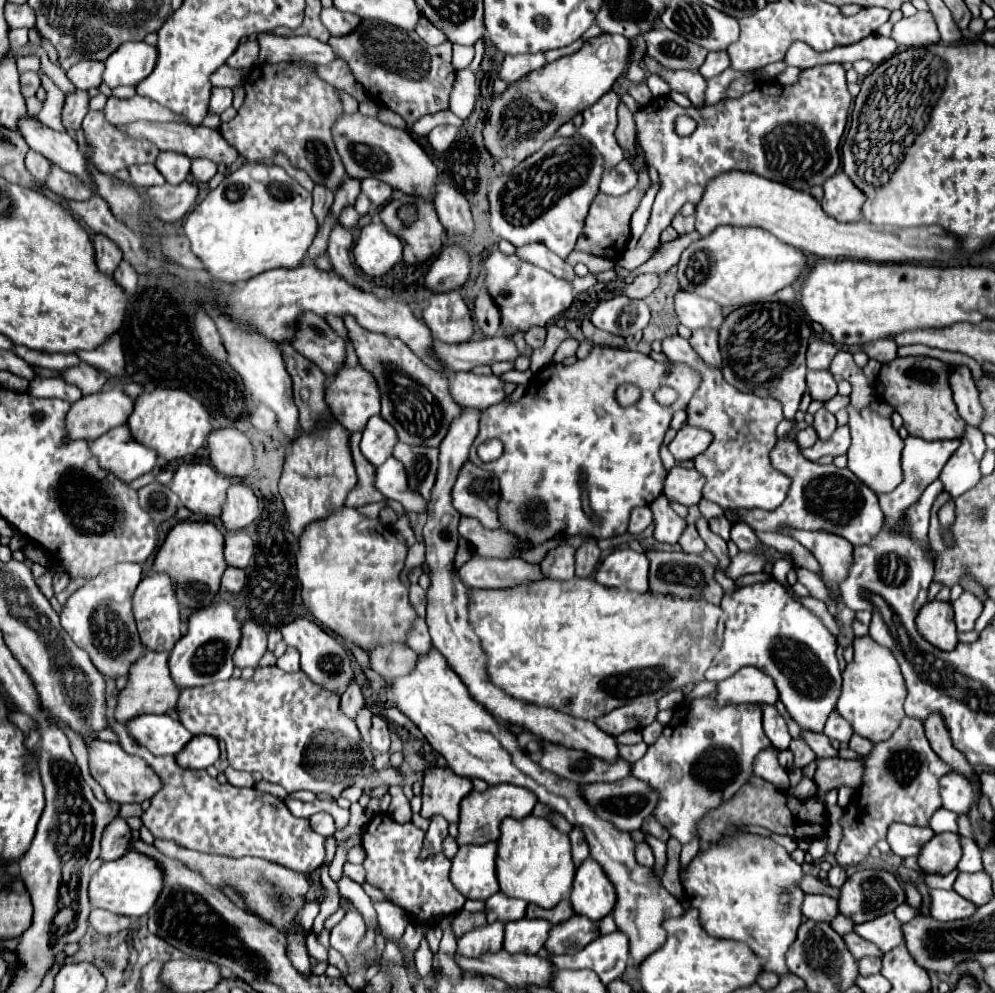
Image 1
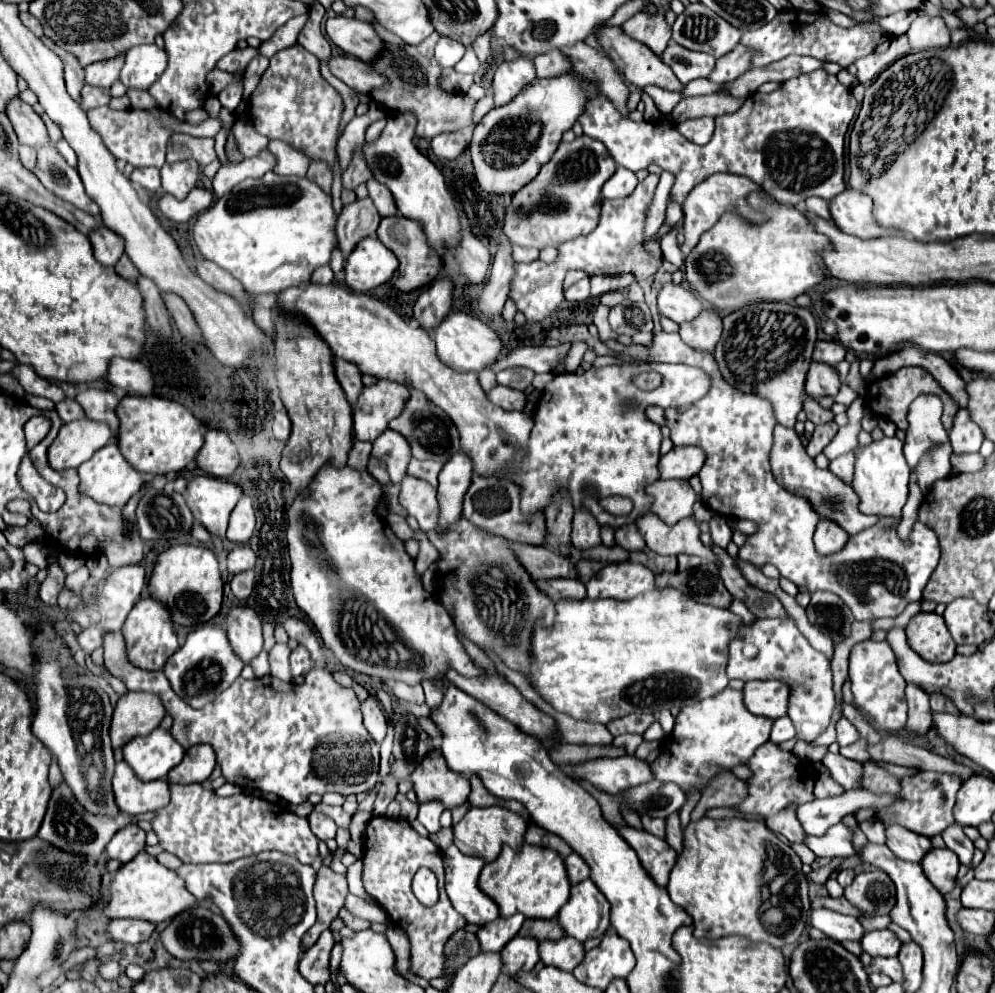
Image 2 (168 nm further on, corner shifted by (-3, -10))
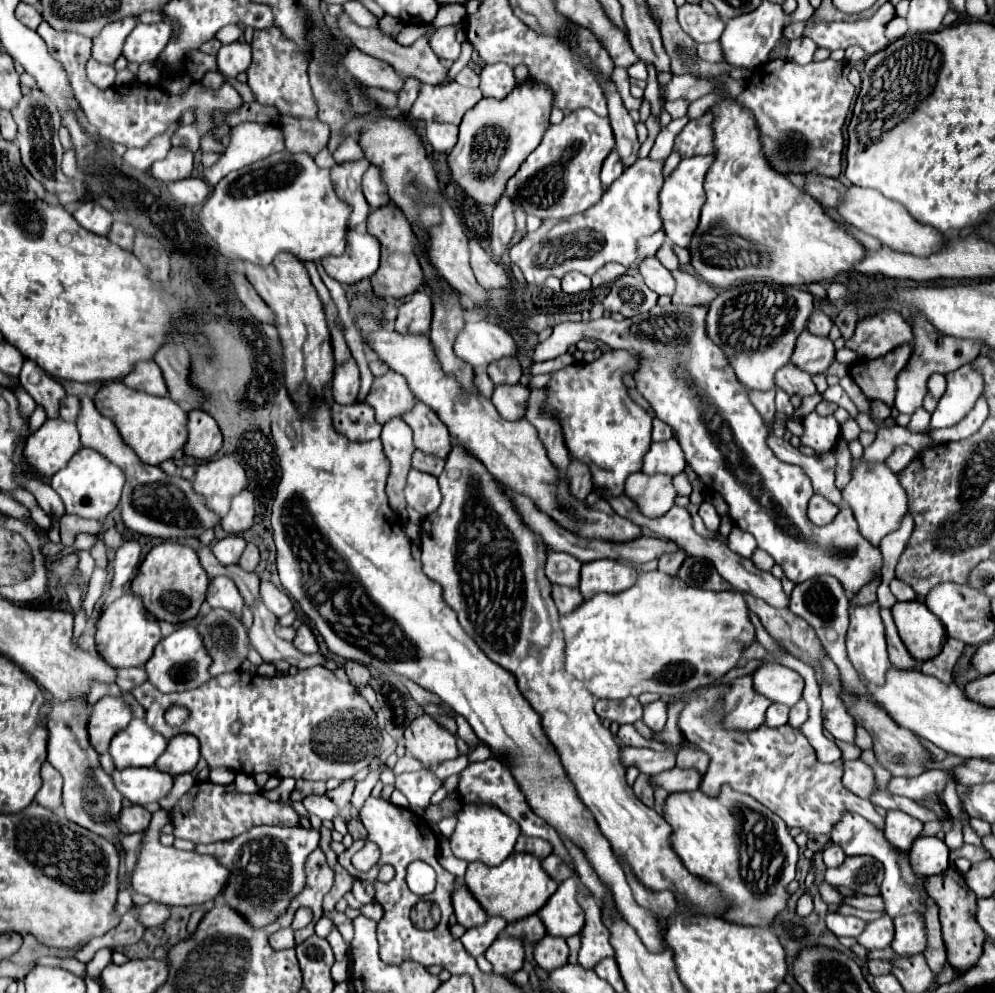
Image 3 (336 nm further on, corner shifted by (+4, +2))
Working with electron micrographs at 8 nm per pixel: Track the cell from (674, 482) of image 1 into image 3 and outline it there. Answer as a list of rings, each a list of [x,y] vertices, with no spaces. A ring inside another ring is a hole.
[[[636,472],[626,480],[626,496],[630,496],[640,506],[644,516],[656,518],[674,506],[676,490],[672,476],[668,474],[648,476],[644,472]]]

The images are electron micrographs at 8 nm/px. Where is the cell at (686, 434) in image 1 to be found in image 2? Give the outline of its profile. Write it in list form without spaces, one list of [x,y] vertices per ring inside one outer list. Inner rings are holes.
[[[685,446],[685,448],[673,448],[667,454],[661,456],[659,460],[659,476],[663,480],[669,478],[679,478],[679,480],[689,480],[691,476],[699,474],[701,466],[705,462],[705,454],[695,448],[695,446]]]

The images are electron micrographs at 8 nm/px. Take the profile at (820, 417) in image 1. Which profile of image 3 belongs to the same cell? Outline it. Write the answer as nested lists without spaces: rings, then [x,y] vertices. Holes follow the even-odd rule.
[[[794,364],[790,366],[784,366],[782,370],[776,372],[776,386],[782,388],[786,394],[790,396],[812,396],[816,394],[816,388],[814,388],[814,382],[812,382],[812,376],[810,374],[804,374],[800,368],[796,368]]]

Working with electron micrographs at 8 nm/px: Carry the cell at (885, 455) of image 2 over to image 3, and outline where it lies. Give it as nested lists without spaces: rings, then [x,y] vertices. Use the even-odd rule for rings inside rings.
[[[860,462],[852,470],[852,480],[842,490],[842,498],[852,508],[862,536],[876,546],[880,544],[880,540],[886,534],[890,534],[898,528],[902,516],[908,512],[906,492],[900,486],[896,474],[892,470],[888,470],[886,462]]]

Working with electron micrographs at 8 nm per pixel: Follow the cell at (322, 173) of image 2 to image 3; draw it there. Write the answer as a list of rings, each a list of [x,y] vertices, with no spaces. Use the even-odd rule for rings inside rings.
[[[282,116],[280,126],[286,140],[286,150],[292,154],[306,152],[312,158],[326,148],[330,138],[330,128],[318,120],[300,120],[292,116]]]

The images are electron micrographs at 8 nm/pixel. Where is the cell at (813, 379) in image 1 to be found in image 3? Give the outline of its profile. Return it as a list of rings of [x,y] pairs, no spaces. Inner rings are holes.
[[[804,330],[798,336],[796,350],[792,354],[792,364],[810,376],[826,374],[832,362],[836,360],[836,348],[830,338],[820,338]]]

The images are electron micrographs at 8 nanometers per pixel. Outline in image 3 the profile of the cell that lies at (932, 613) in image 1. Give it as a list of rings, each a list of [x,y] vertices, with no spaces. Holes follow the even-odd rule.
[[[896,602],[892,616],[898,634],[912,658],[930,660],[942,650],[946,630],[924,602]]]

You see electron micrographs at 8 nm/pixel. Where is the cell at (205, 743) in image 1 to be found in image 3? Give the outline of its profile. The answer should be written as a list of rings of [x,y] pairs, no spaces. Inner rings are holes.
[[[178,734],[168,742],[168,750],[156,760],[156,768],[178,776],[184,772],[192,772],[200,760],[200,744],[198,738],[192,734]]]

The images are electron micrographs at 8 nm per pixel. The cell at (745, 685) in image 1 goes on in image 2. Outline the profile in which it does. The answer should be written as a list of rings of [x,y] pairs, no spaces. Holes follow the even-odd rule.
[[[753,680],[743,688],[745,706],[749,712],[765,718],[787,716],[791,690],[785,682],[779,680]]]

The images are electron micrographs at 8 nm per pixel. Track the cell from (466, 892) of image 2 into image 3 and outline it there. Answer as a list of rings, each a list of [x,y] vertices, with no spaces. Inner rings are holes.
[[[454,882],[452,906],[454,906],[454,914],[456,914],[458,922],[460,922],[464,928],[480,926],[480,924],[484,924],[484,920],[488,918],[488,914],[484,912],[484,908],[480,906],[480,902],[472,896],[472,892],[468,890],[466,884]]]

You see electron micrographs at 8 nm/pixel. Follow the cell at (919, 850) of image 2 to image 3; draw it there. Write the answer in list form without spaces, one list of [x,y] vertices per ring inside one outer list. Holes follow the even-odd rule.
[[[890,810],[886,814],[886,826],[884,826],[884,836],[886,840],[896,846],[902,852],[908,852],[912,842],[920,836],[922,832],[922,822],[900,812],[900,810]]]

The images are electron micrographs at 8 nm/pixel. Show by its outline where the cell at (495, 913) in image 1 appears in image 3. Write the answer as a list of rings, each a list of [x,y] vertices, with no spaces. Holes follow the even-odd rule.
[[[490,916],[482,926],[476,926],[472,930],[466,930],[466,934],[460,938],[460,942],[464,944],[464,948],[478,958],[480,954],[484,954],[488,950],[488,946],[504,932],[506,928],[506,920],[500,916]]]

